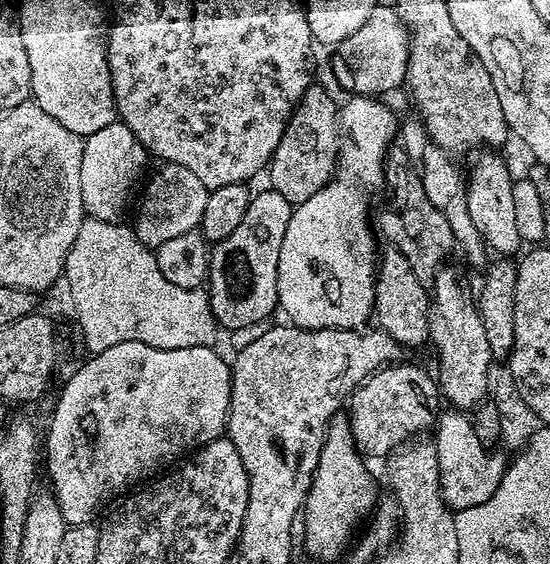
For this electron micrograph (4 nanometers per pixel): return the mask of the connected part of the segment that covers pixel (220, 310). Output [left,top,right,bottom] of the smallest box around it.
[210,191,292,330]

